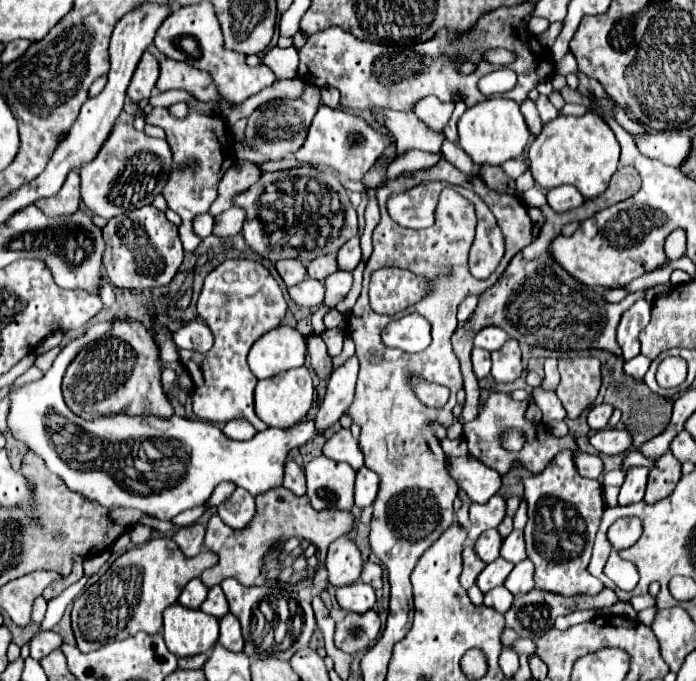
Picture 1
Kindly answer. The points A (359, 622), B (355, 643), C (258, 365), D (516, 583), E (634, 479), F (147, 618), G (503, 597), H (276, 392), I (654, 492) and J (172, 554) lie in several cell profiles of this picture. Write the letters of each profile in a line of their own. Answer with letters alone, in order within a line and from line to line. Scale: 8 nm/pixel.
A B
C
D
E
F J
G
H
I

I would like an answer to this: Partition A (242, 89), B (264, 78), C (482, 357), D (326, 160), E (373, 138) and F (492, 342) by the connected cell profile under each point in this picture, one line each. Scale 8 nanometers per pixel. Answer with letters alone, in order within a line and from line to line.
A B
C
D E
F

